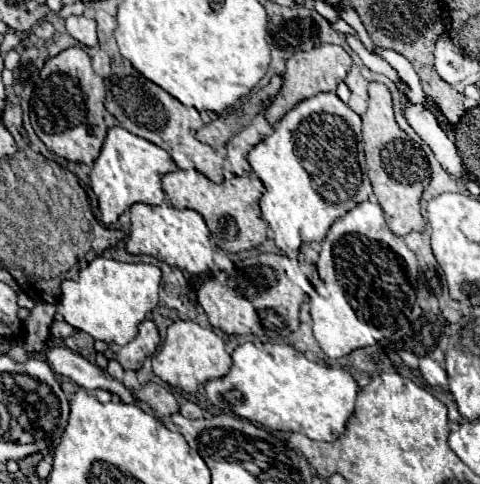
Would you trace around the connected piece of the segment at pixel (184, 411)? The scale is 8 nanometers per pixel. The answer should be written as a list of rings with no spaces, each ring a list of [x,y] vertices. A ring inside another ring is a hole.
[[[182,400],[180,402],[180,414],[186,416],[186,418],[202,418],[202,408],[194,402],[188,402],[188,400]]]

